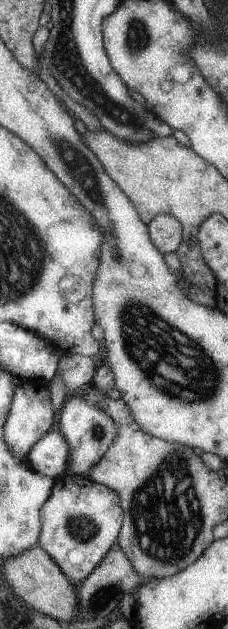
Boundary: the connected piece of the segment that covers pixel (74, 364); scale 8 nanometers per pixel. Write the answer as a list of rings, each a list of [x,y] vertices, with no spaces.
[[[80,355],[61,356],[56,372],[61,376],[65,394],[70,394],[77,388],[88,386],[96,367],[97,358]]]

